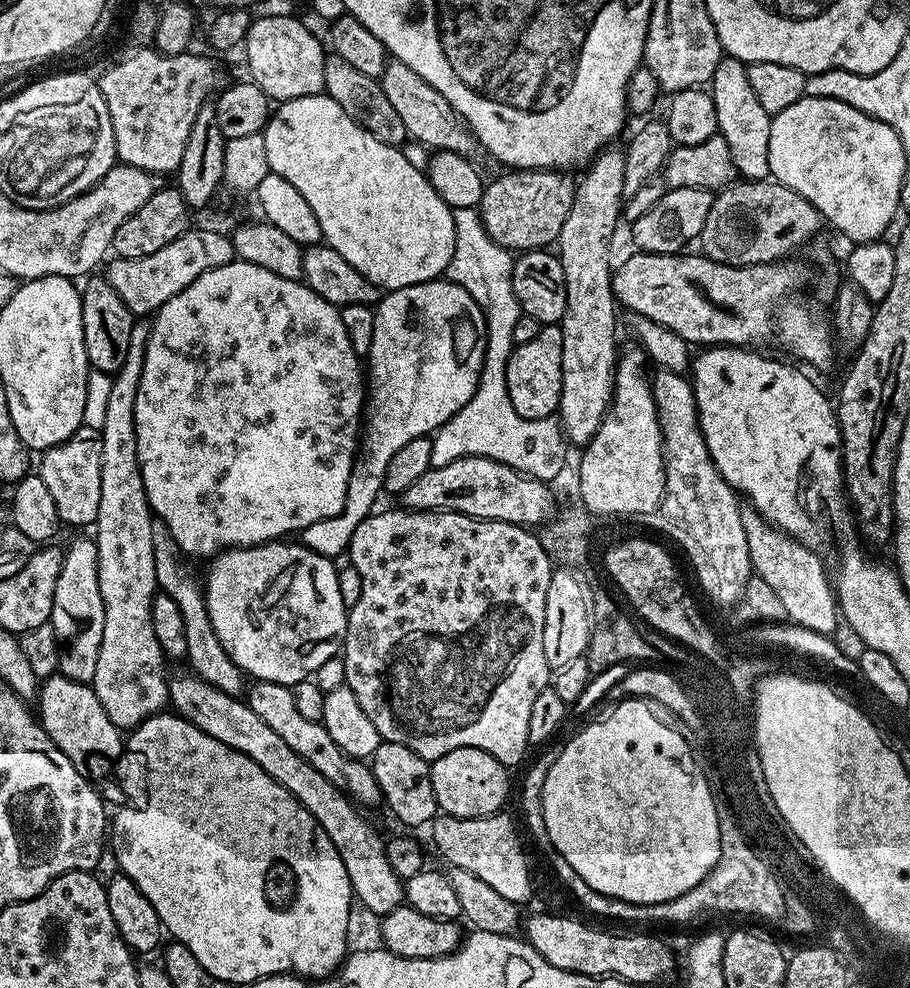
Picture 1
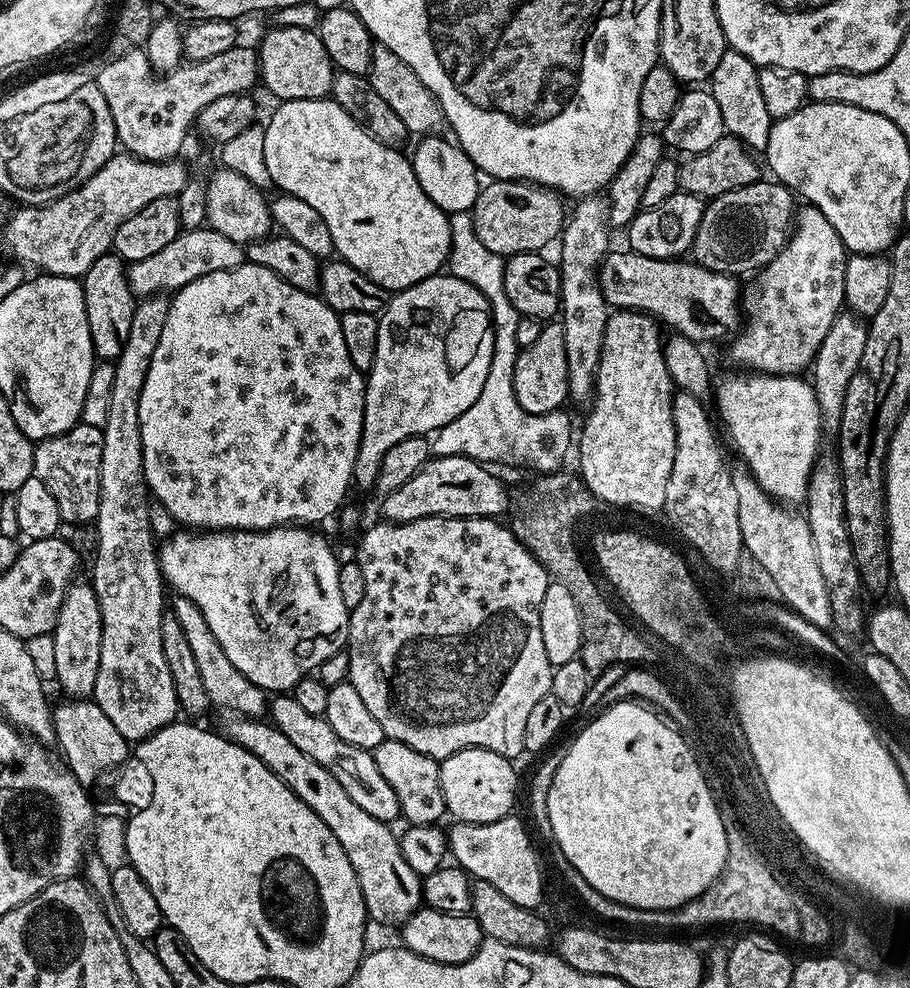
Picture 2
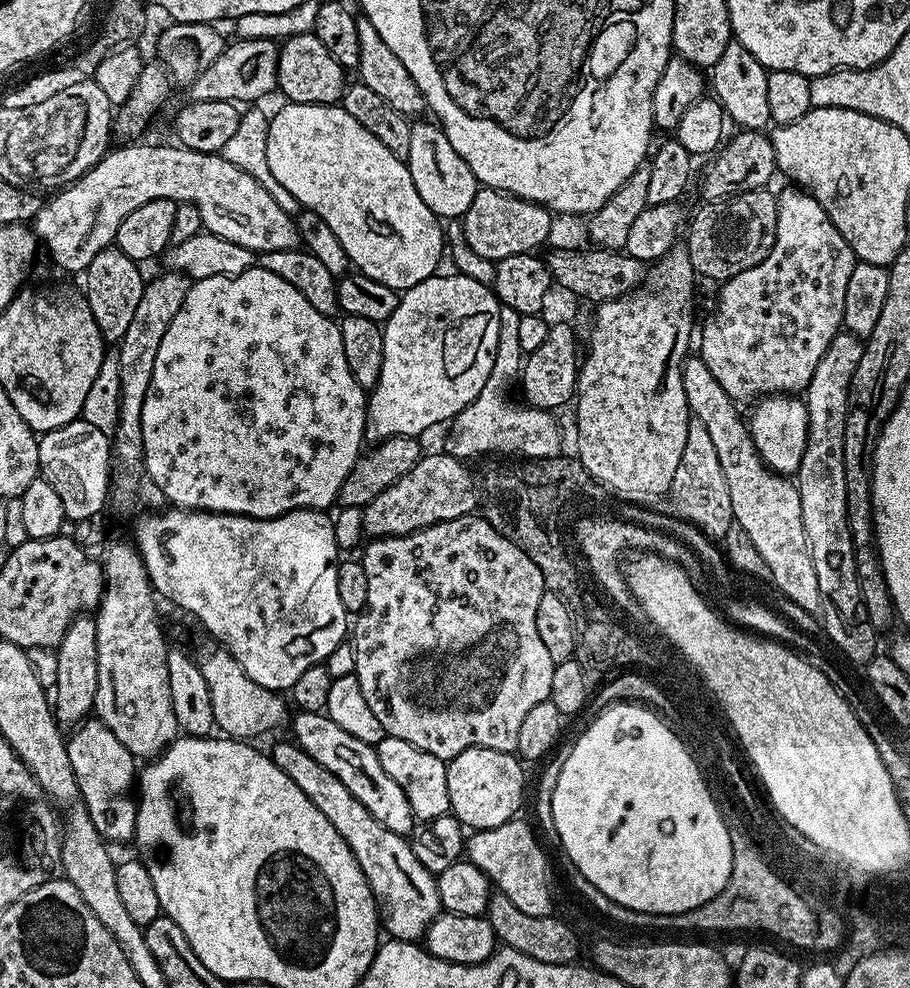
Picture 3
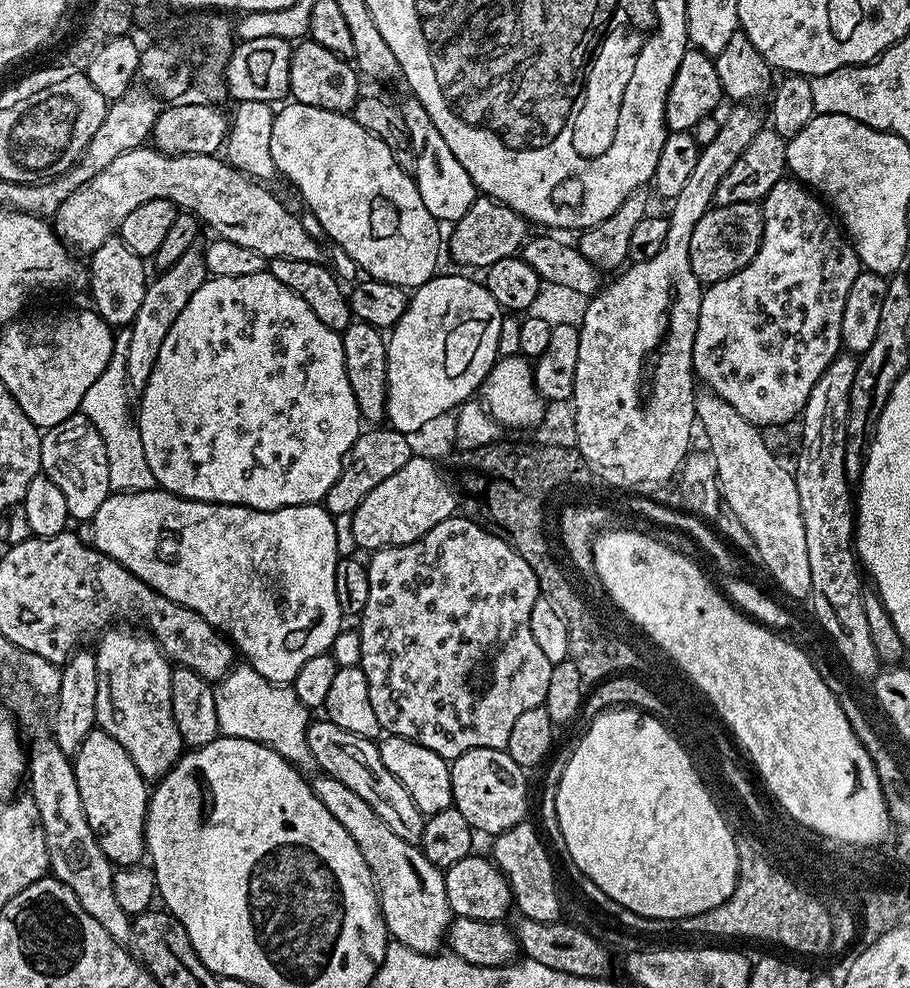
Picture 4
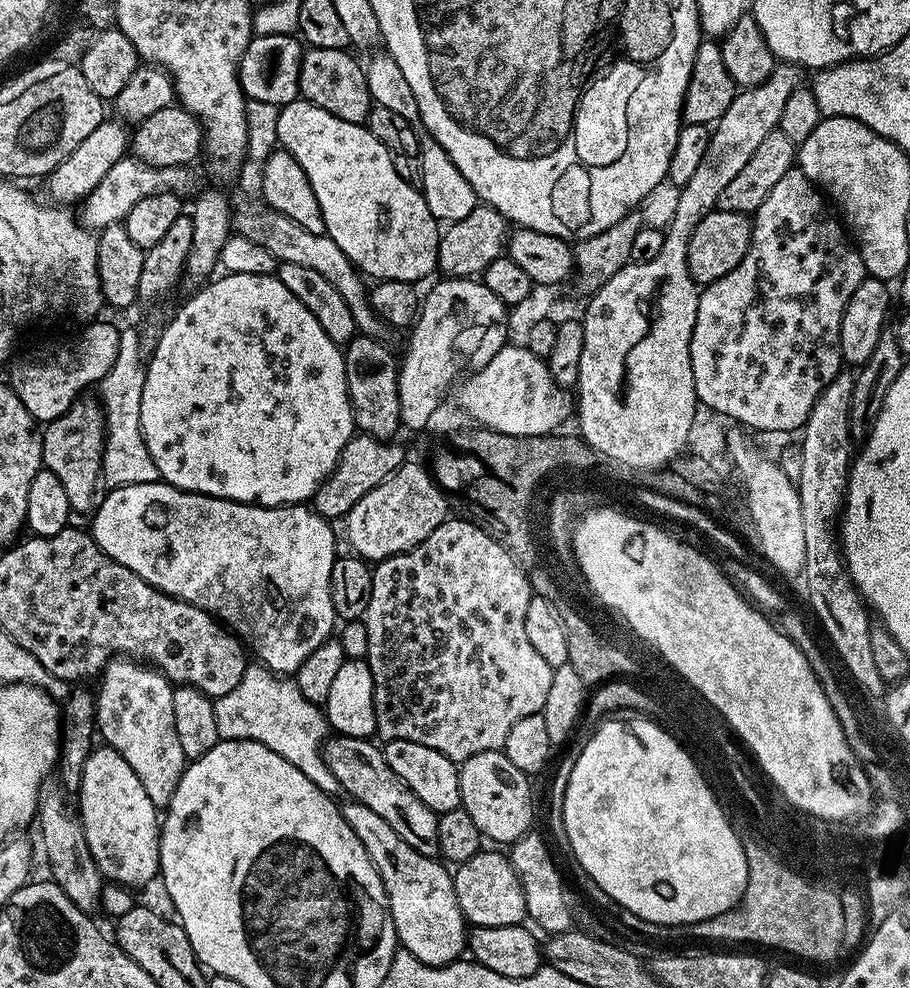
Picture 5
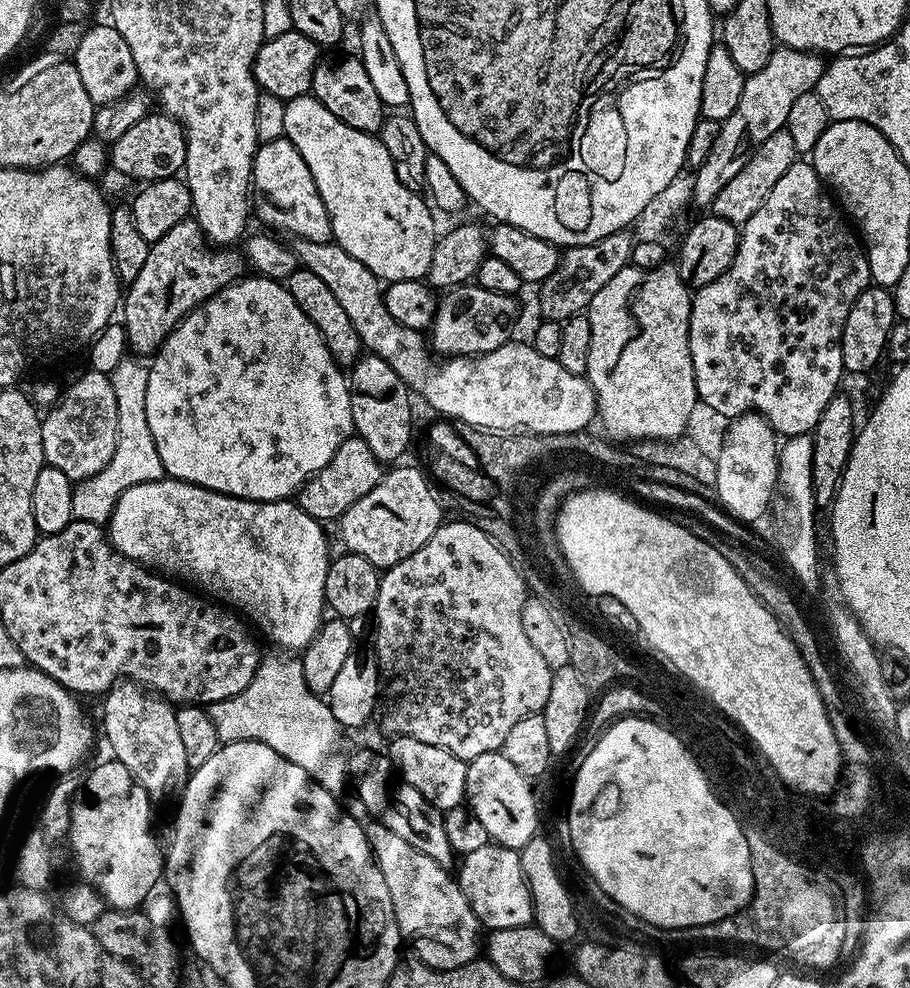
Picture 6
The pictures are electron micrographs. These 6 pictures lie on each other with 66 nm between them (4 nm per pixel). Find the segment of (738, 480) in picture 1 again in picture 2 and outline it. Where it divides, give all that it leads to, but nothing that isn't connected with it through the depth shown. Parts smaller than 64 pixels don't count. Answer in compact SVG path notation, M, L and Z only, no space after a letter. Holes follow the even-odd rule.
M755 370L736 372L715 381L715 415L724 419L737 454L744 459L743 467L760 483L762 490L777 502L795 505L795 500L799 501L806 492L812 468L822 452L815 390L799 375L773 376Z

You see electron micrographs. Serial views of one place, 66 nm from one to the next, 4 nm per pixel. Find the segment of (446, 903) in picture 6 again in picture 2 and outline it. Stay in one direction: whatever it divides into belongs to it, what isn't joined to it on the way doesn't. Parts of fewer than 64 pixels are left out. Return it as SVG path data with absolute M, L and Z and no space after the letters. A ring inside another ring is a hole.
M232 718L223 735L232 743L249 748L260 761L266 765L326 826L330 826L330 834L338 838L342 850L346 850L346 858L350 858L350 866L354 866L354 874L358 874L358 886L362 890L364 905L368 911L368 919L376 924L396 924L402 926L422 907L422 878L406 866L406 858L402 858L402 850L397 833L391 832L389 825L378 818L370 818L326 766L318 766L314 758L302 754L282 730L264 718Z

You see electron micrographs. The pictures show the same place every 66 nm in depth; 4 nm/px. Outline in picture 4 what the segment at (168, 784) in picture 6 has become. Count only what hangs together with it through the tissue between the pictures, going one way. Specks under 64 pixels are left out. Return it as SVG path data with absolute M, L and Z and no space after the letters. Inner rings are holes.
M109 627L99 637L100 645L95 645L94 648L98 666L96 722L99 731L110 734L110 738L114 738L114 742L118 742L118 746L122 746L126 754L130 754L130 762L138 766L138 774L142 774L145 781L158 782L177 764L186 748L182 734L178 734L178 722L174 722L170 706L173 665L151 636L143 631L127 632L120 627Z

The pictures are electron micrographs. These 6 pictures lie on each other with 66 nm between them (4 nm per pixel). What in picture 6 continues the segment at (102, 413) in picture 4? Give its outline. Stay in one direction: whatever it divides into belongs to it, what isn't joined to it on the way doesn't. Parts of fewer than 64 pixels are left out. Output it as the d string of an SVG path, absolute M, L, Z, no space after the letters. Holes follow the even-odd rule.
M125 356L118 366L114 367L112 380L115 401L118 404L118 438L110 462L94 478L94 482L79 485L78 496L81 501L89 500L96 504L99 500L116 501L130 486L165 479L162 458L158 458L158 446L154 446L154 434L150 434L150 422L146 422L146 382L148 381L147 365L132 356Z

